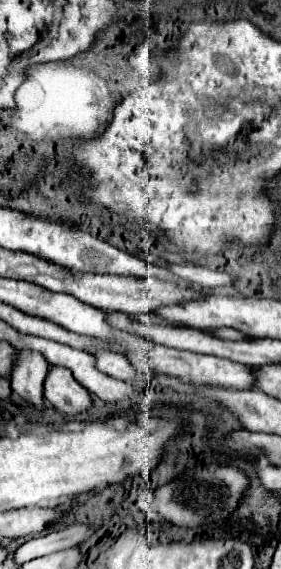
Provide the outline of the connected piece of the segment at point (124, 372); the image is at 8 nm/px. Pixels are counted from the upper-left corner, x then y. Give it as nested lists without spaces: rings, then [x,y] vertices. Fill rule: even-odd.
[[[99,351],[95,357],[97,357],[99,371],[103,371],[115,379],[121,379],[121,381],[137,379],[137,373],[135,373],[135,369],[131,369],[131,363],[127,361],[127,357],[119,355],[119,353],[111,353],[111,351]]]

